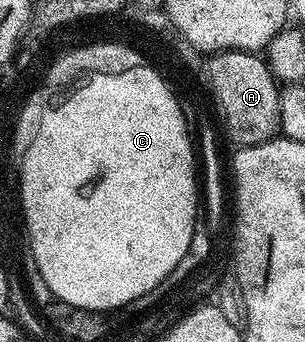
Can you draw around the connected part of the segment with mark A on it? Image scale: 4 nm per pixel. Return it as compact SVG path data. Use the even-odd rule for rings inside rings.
M225 50L209 55L206 65L210 82L220 92L218 116L224 119L233 145L261 144L273 139L280 127L280 88L267 59L255 52Z

